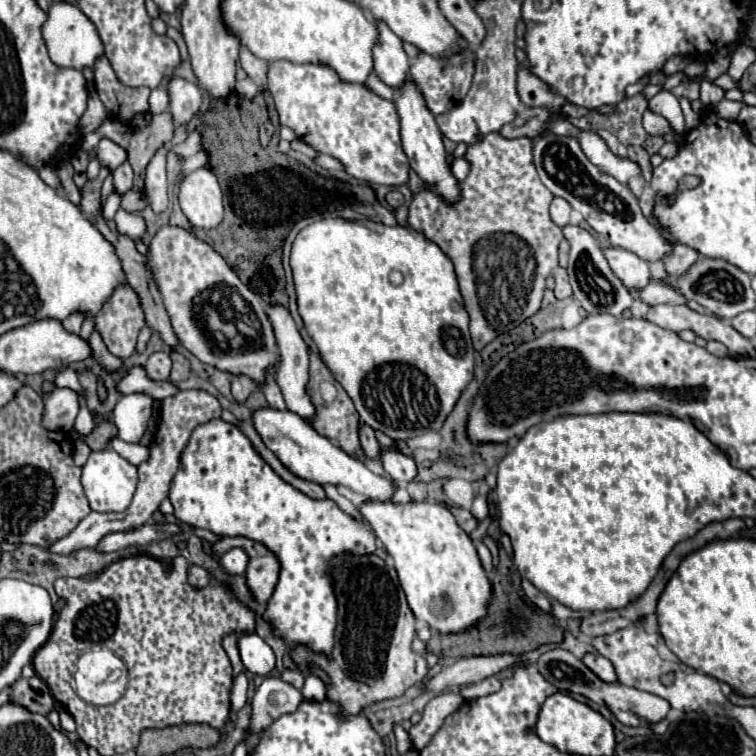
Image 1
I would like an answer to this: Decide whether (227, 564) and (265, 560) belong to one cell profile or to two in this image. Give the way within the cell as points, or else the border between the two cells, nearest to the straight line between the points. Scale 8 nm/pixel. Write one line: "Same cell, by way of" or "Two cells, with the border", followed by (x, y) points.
Two cells, with the border (218, 557), (221, 557), (225, 552), (233, 548), (245, 550), (249, 557), (249, 563), (244, 575)

